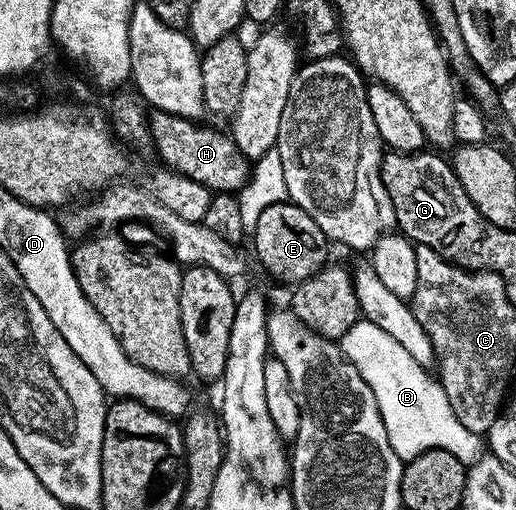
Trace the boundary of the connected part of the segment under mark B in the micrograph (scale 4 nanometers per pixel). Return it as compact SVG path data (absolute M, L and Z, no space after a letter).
M358 320L340 338L339 345L347 360L359 368L359 376L367 380L367 388L375 392L375 404L379 404L379 416L383 416L387 428L387 440L391 440L391 448L395 448L402 463L428 450L446 450L455 460L466 464L477 461L479 435L467 432L467 428L459 424L459 416L451 412L447 392L443 392L440 381L412 359L411 352L407 352L399 340L387 336L387 332L375 328L375 324Z

